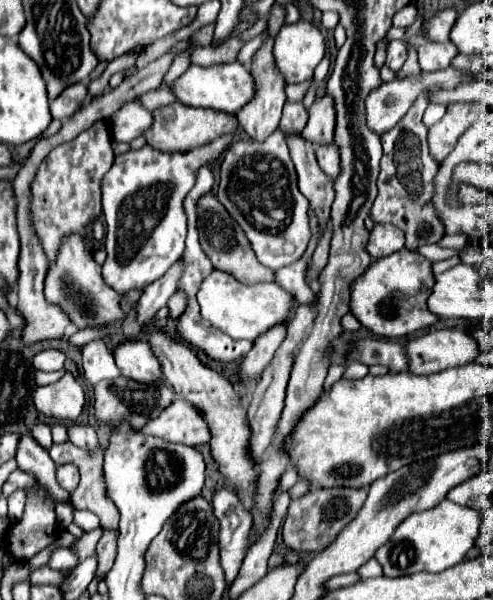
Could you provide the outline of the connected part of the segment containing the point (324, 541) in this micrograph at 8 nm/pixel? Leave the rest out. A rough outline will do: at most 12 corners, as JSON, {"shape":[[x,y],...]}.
{"shape":[[310,488],[282,526],[294,552],[320,552],[352,522],[366,490]]}

